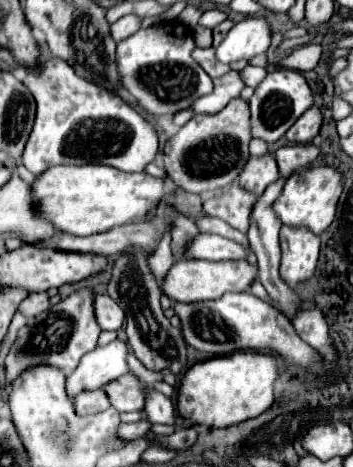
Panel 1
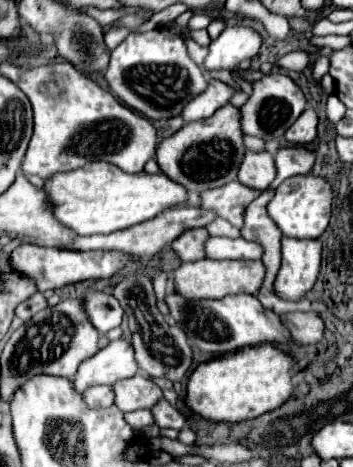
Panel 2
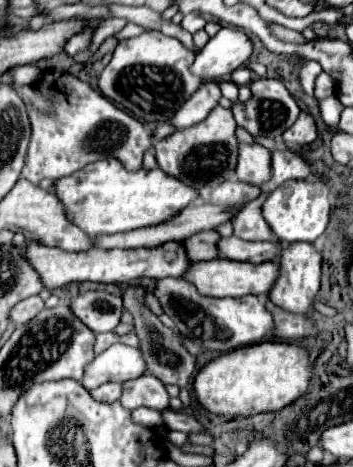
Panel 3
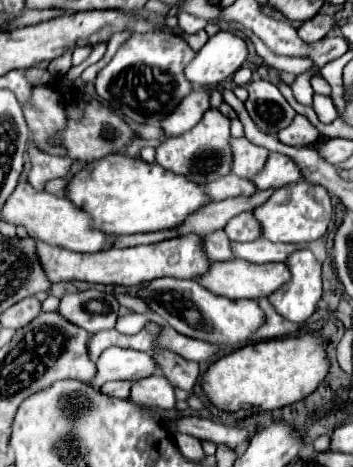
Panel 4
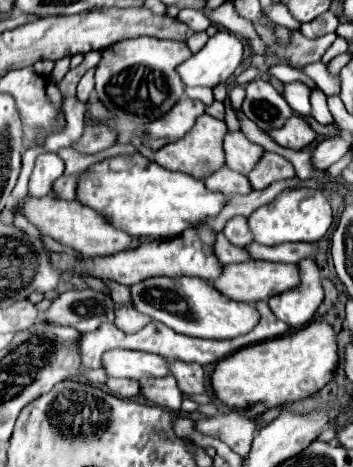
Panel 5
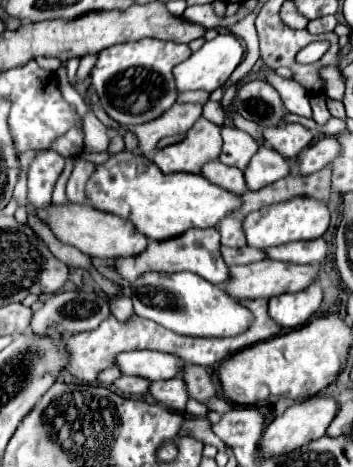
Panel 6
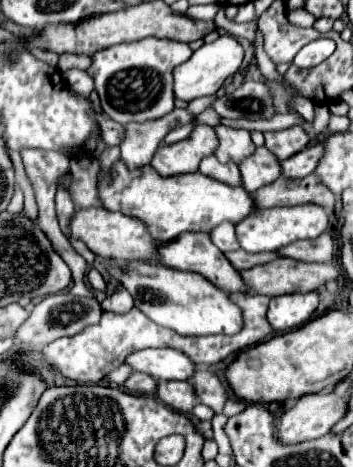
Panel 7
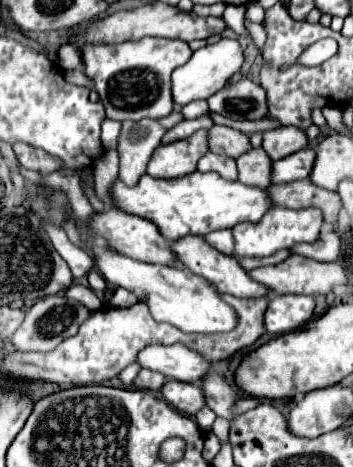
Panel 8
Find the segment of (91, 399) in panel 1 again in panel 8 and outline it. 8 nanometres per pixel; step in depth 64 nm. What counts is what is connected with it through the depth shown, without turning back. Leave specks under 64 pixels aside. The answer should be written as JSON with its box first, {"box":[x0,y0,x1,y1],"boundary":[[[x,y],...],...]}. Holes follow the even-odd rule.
{"box":[134,370,164,392],"boundary":[[[140,370],[138,376],[134,378],[134,386],[138,390],[150,390],[150,392],[158,392],[160,384],[164,384],[164,376],[156,374],[156,372],[148,372],[148,370]]]}

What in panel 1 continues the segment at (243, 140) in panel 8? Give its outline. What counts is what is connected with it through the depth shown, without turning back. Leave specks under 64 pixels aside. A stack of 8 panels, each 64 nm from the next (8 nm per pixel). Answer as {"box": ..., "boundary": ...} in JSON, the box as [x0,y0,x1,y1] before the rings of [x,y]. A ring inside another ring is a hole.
{"box":[238,154,280,196],"boundary":[[[266,154],[266,156],[260,156],[260,158],[250,158],[248,164],[244,166],[240,178],[238,178],[238,184],[256,194],[256,196],[262,196],[262,192],[266,190],[268,184],[276,182],[280,178],[280,172],[278,172],[278,164],[274,160],[274,156]]]}

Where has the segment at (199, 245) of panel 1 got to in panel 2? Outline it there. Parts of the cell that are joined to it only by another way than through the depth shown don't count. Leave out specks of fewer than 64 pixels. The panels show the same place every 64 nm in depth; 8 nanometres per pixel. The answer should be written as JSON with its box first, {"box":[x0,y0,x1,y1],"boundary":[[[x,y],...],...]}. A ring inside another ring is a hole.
{"box":[204,236,262,260],"boundary":[[[210,236],[204,242],[206,258],[212,260],[260,260],[262,248],[244,238],[214,238]]]}

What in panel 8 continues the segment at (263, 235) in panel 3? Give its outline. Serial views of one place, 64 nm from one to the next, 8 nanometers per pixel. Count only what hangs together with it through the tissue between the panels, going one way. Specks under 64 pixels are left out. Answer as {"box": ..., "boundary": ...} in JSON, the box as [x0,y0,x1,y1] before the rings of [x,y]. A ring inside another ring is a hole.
{"box":[204,228,234,254],"boundary":[[[228,228],[224,230],[216,230],[216,232],[210,232],[208,236],[204,236],[206,242],[210,246],[214,246],[216,250],[224,252],[224,254],[234,254],[234,238],[232,238],[232,232]]]}

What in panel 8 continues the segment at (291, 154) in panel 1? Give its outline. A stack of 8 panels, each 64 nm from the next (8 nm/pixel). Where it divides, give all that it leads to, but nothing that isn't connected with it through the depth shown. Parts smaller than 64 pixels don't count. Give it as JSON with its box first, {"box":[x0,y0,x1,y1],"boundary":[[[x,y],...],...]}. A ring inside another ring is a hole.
{"box":[238,148,272,188],"boundary":[[[254,148],[242,154],[238,160],[238,180],[246,186],[268,188],[272,176],[272,160],[264,152],[264,148]]]}

